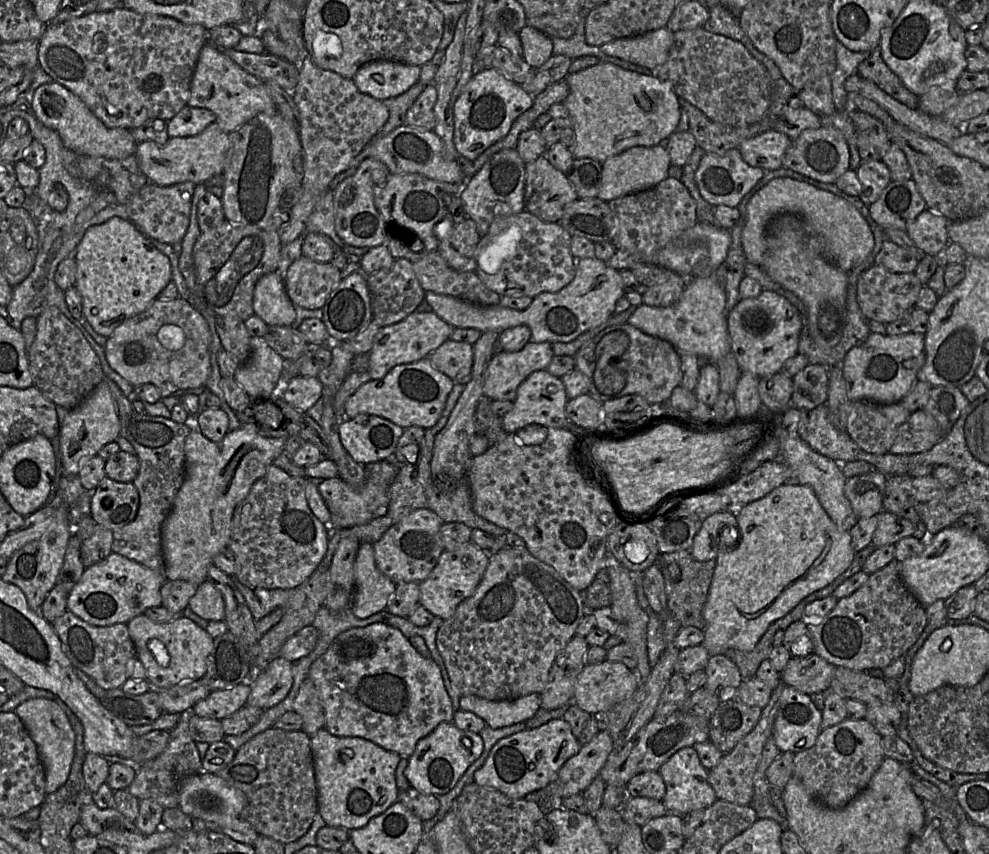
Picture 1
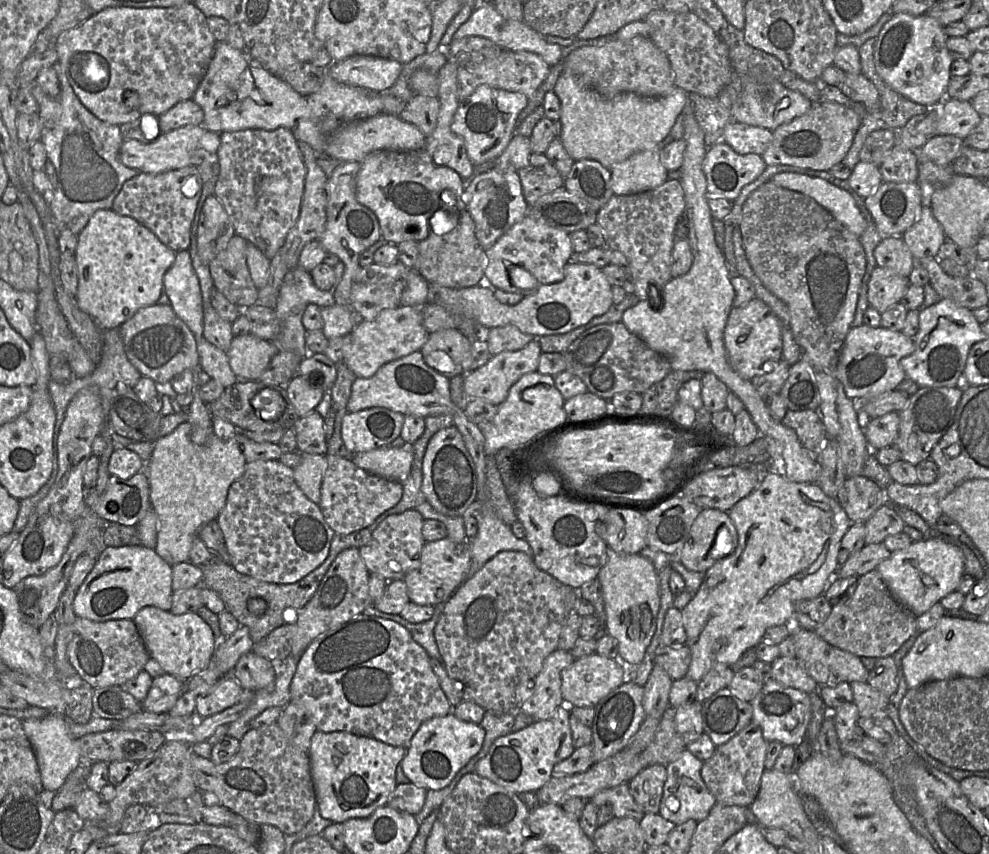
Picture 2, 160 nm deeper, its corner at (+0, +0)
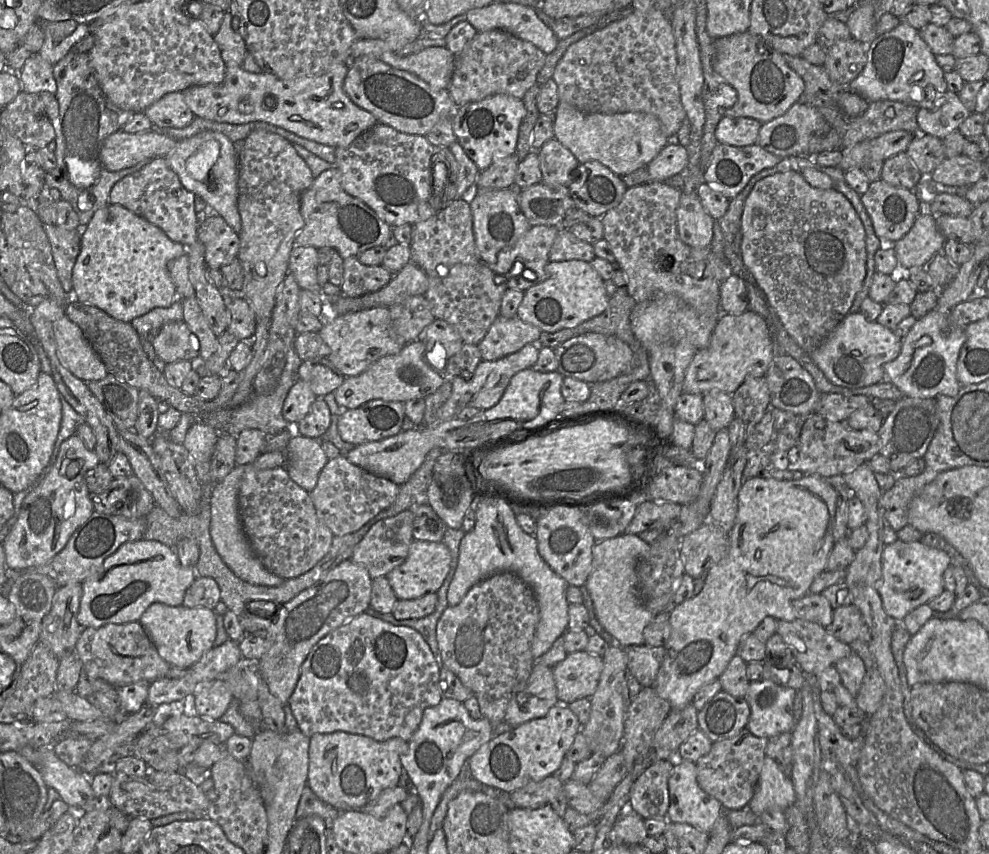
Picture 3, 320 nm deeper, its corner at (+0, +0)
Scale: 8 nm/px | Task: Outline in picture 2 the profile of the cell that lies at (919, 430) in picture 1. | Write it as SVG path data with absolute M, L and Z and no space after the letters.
M889 412L865 420L864 434L872 447L880 449L894 444L899 429L899 412Z

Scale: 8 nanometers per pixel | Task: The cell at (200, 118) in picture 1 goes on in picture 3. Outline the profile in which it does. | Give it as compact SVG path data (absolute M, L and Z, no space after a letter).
M182 91L166 93L143 112L153 123L153 128L158 130L185 127L195 117L185 102Z

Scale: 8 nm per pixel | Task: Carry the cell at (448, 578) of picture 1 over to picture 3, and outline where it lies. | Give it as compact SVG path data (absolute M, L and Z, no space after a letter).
M413 540L405 561L385 577L398 600L411 600L427 593L436 593L450 571L451 554L443 542Z

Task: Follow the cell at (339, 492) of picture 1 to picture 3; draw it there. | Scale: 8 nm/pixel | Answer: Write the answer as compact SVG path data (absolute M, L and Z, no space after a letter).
M339 455L327 461L309 495L319 520L334 536L344 536L356 532L389 507L399 492L399 486L350 463L346 455Z

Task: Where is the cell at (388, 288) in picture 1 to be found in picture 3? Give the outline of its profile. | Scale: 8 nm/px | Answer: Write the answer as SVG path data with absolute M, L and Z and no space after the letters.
M356 256L343 259L343 282L341 294L347 297L360 297L379 291L392 279L393 274L382 265L362 264Z

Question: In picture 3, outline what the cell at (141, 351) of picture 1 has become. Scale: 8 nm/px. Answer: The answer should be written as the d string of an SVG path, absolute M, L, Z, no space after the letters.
M184 321L162 326L152 342L157 358L165 364L178 360L198 361L198 347Z

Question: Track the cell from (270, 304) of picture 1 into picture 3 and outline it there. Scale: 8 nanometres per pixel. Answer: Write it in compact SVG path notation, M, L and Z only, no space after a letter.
M206 130L177 141L166 157L169 167L177 174L182 185L202 198L212 211L227 222L239 234L242 228L238 211L238 148L223 133Z

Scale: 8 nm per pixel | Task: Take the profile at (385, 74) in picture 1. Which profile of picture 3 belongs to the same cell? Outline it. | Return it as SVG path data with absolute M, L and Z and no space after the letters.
M338 64L323 74L283 80L269 72L253 73L242 66L226 66L222 82L190 86L182 92L185 102L197 117L232 124L263 121L320 144L345 148L360 134L379 123L370 112L357 106L345 93L344 80L349 67L349 64Z

